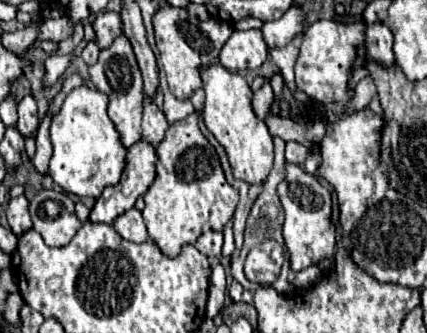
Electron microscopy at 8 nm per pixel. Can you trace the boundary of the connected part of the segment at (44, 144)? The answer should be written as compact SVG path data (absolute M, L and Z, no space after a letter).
M46 116L46 120L40 124L38 132L36 132L36 154L32 158L34 168L44 174L48 172L48 162L52 156L52 142L50 139L50 118Z

